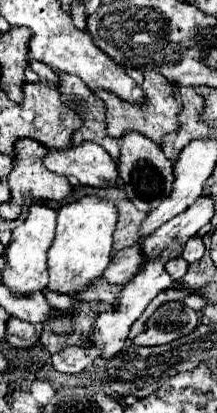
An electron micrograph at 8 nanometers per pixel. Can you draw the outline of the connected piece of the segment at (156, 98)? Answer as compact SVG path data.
M145 71L145 81L143 81L143 91L147 95L147 105L145 107L137 107L137 105L129 105L125 101L121 101L117 95L107 93L107 91L95 91L97 97L101 97L107 103L107 133L113 139L121 139L125 133L137 131L145 137L149 137L155 143L163 143L163 137L169 133L177 133L179 131L179 113L183 109L183 103L179 99L175 99L175 87L161 75L155 71Z

